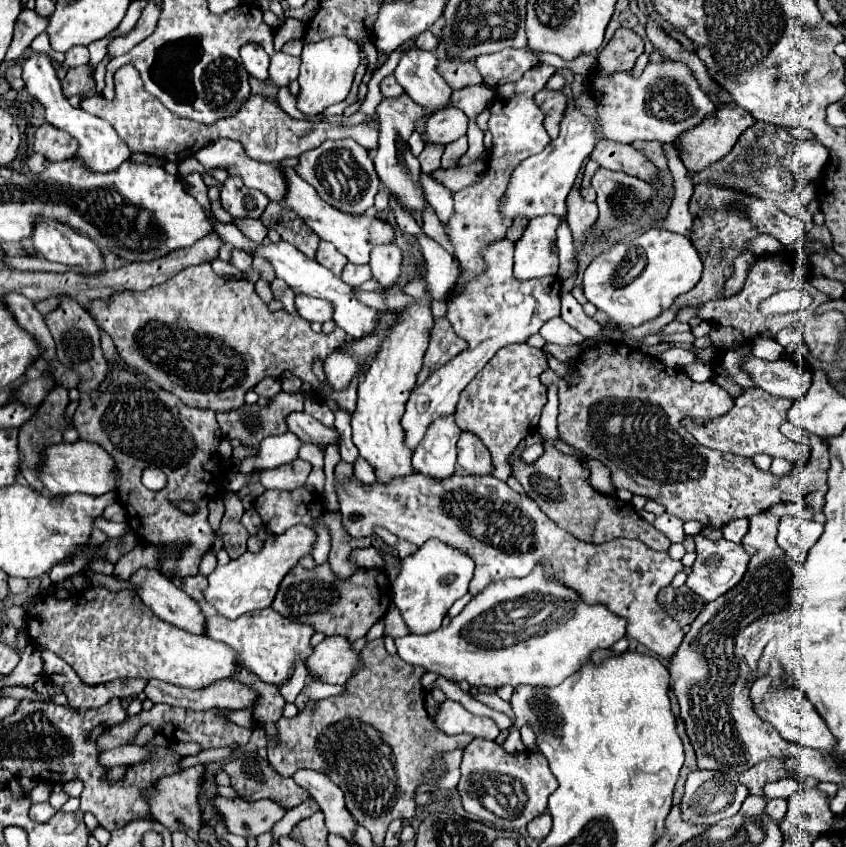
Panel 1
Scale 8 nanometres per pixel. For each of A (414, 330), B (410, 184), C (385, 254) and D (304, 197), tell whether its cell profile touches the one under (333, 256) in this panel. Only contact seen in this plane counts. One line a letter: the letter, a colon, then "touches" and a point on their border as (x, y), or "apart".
A: apart
B: apart
C: apart
D: touches (336, 248)

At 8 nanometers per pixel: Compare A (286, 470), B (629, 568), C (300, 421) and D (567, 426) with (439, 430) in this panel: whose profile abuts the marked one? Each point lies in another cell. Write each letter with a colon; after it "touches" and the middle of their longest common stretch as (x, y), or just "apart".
A: apart
B: touches (434, 479)
C: apart
D: apart

